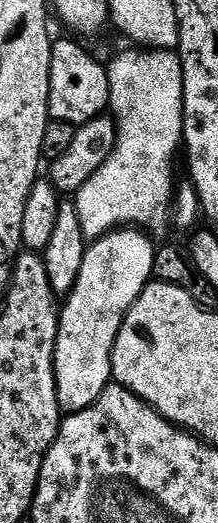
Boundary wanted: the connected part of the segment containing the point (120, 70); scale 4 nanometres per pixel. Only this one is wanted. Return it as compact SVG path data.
M148 48L142 49L138 52L136 49L129 50L126 54L121 54L118 56L117 59L114 60L113 63L108 63L107 69L109 72L109 110L111 111L111 117L116 123L117 126L117 139L114 142L113 151L110 152L110 155L107 156L106 162L103 164L101 168L85 184L83 184L81 190L76 192L75 194L75 201L77 203L77 211L79 212L79 220L81 221L81 227L83 228L83 232L85 233L86 239L89 240L96 240L102 238L103 235L109 233L110 230L116 230L118 228L150 228L149 226L153 226L156 222L161 222L165 218L165 213L170 213L171 210L171 203L174 201L175 198L175 181L173 182L173 161L176 160L177 154L179 158L179 151L182 149L183 146L183 139L185 136L185 129L183 128L183 120L185 119L185 113L183 112L183 68L181 67L181 59L178 57L174 51L171 50L150 50Z

